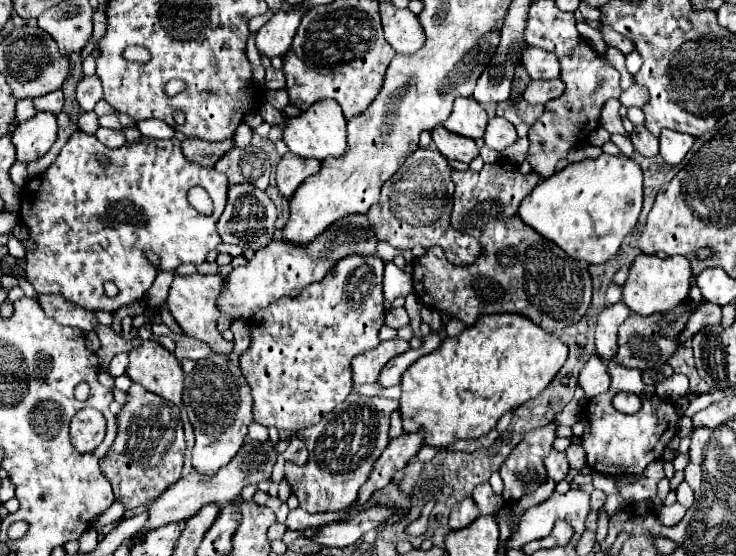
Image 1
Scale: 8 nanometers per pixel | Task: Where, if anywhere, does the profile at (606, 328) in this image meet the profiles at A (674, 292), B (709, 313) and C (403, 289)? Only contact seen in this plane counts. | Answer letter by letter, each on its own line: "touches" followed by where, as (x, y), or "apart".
A: touches (626, 305)
B: apart
C: apart

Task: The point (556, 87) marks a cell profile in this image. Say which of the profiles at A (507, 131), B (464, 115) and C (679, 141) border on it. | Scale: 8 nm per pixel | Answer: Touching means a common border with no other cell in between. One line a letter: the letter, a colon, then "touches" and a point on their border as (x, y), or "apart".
A: apart
B: apart
C: apart

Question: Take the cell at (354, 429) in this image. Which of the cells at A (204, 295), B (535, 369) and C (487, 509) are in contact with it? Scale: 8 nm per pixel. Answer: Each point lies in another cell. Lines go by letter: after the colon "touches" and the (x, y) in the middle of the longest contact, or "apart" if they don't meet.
A: apart
B: touches (371, 471)
C: apart

